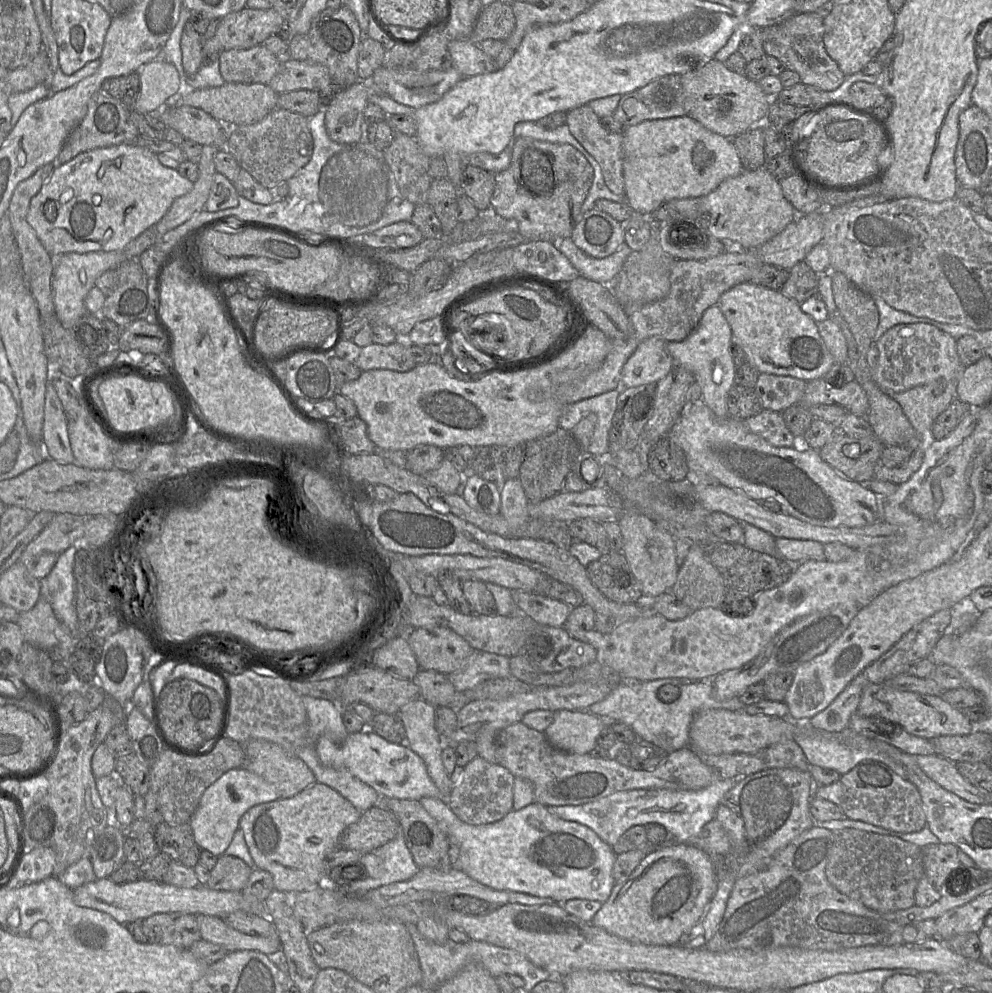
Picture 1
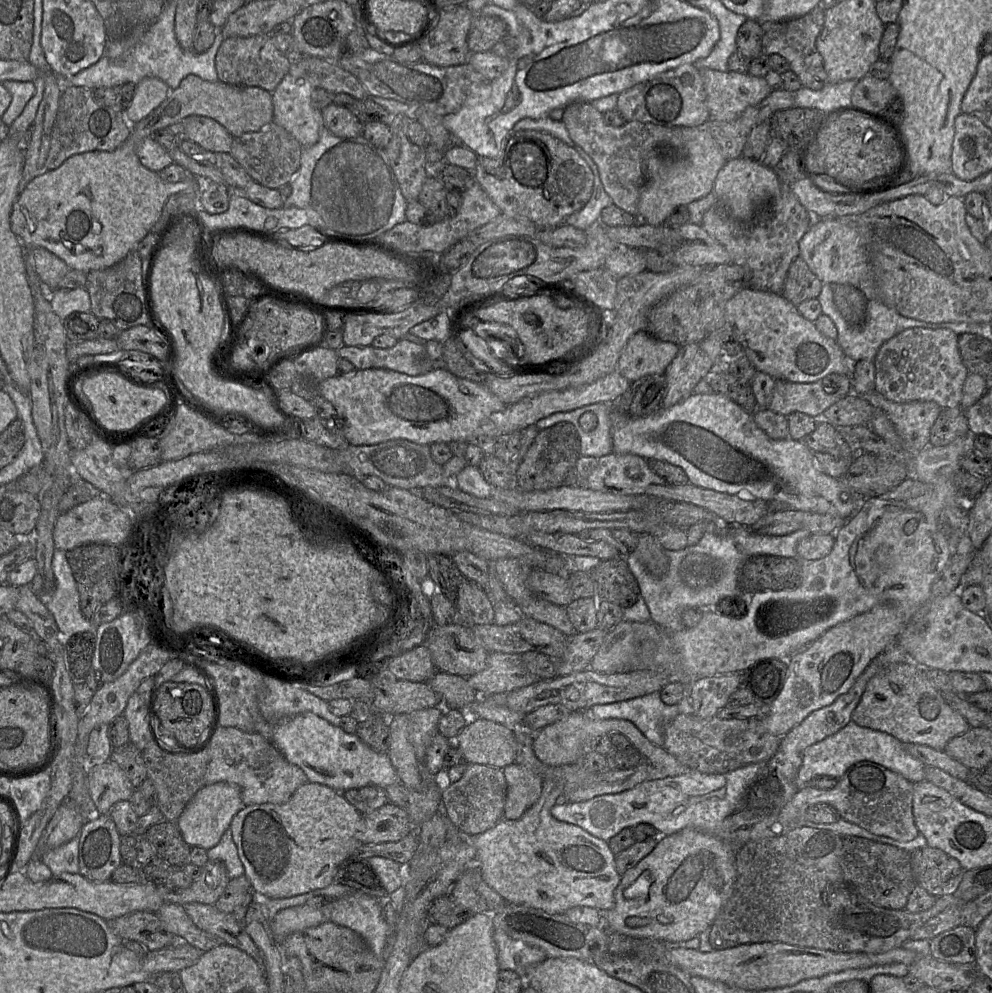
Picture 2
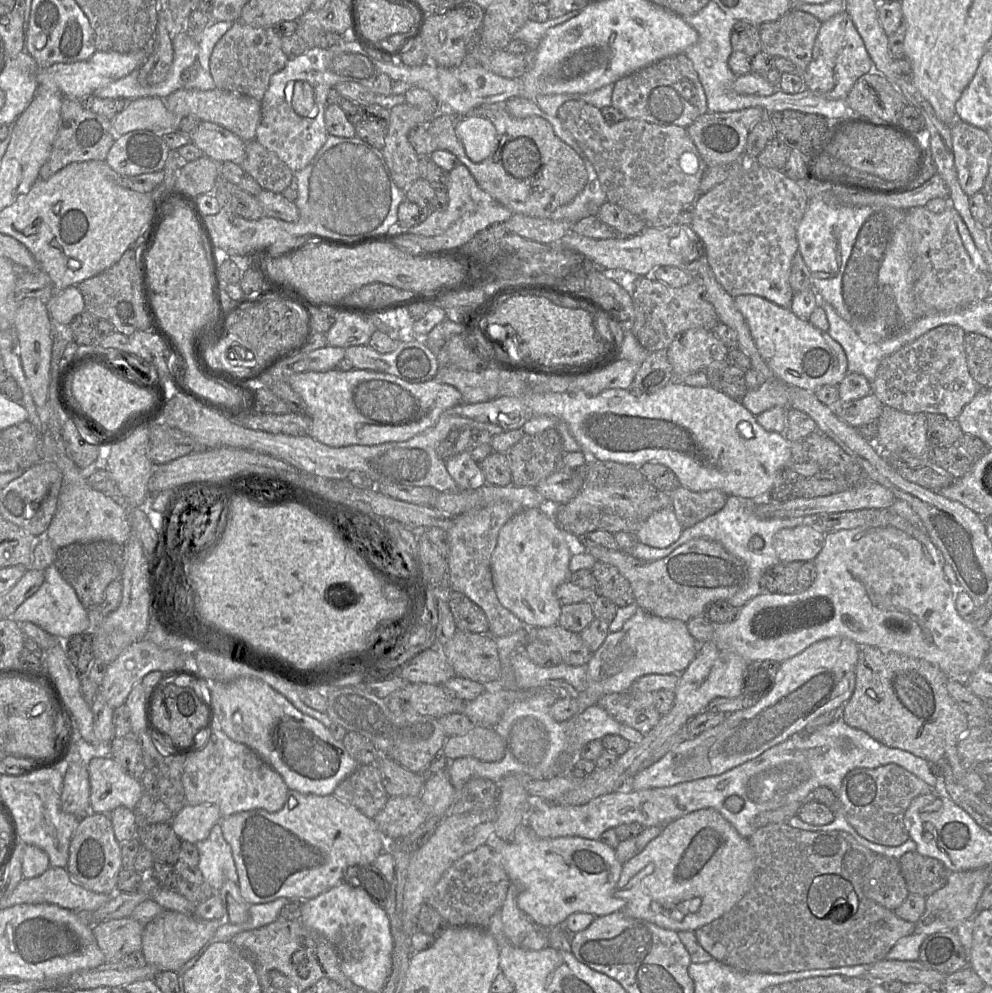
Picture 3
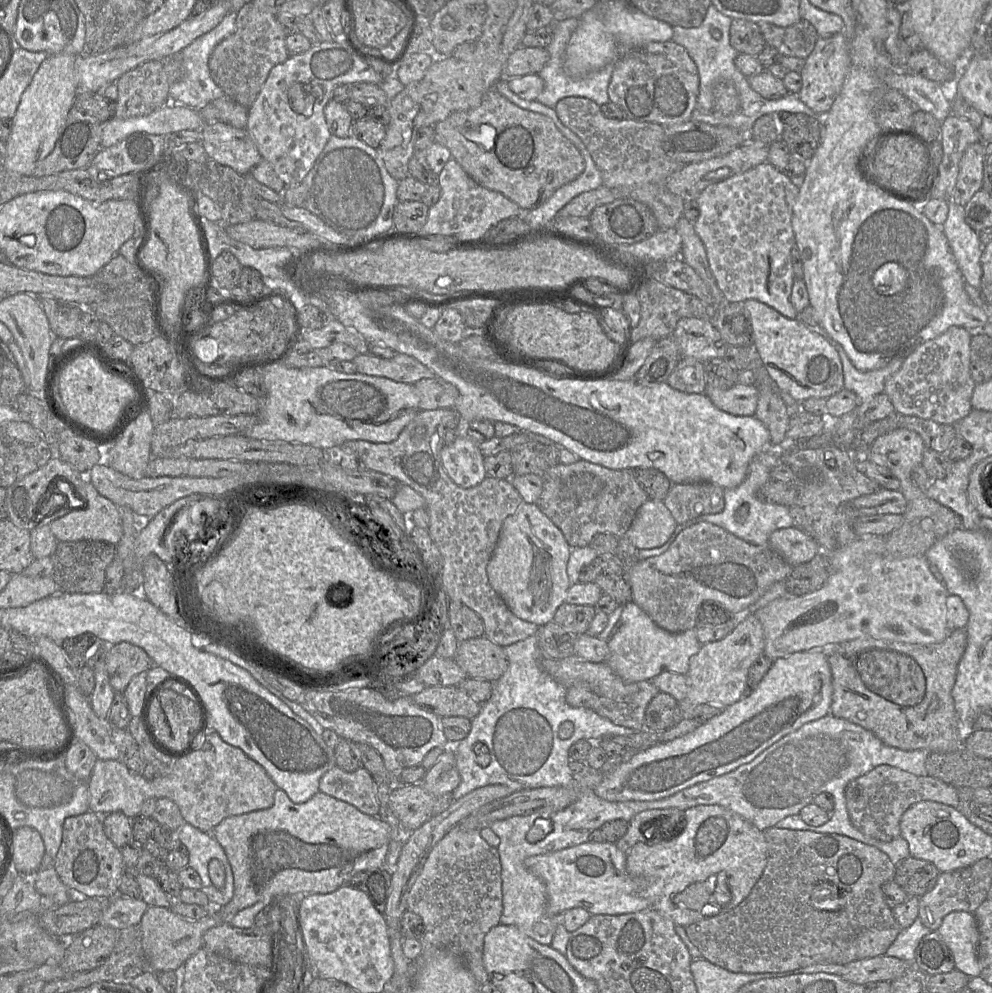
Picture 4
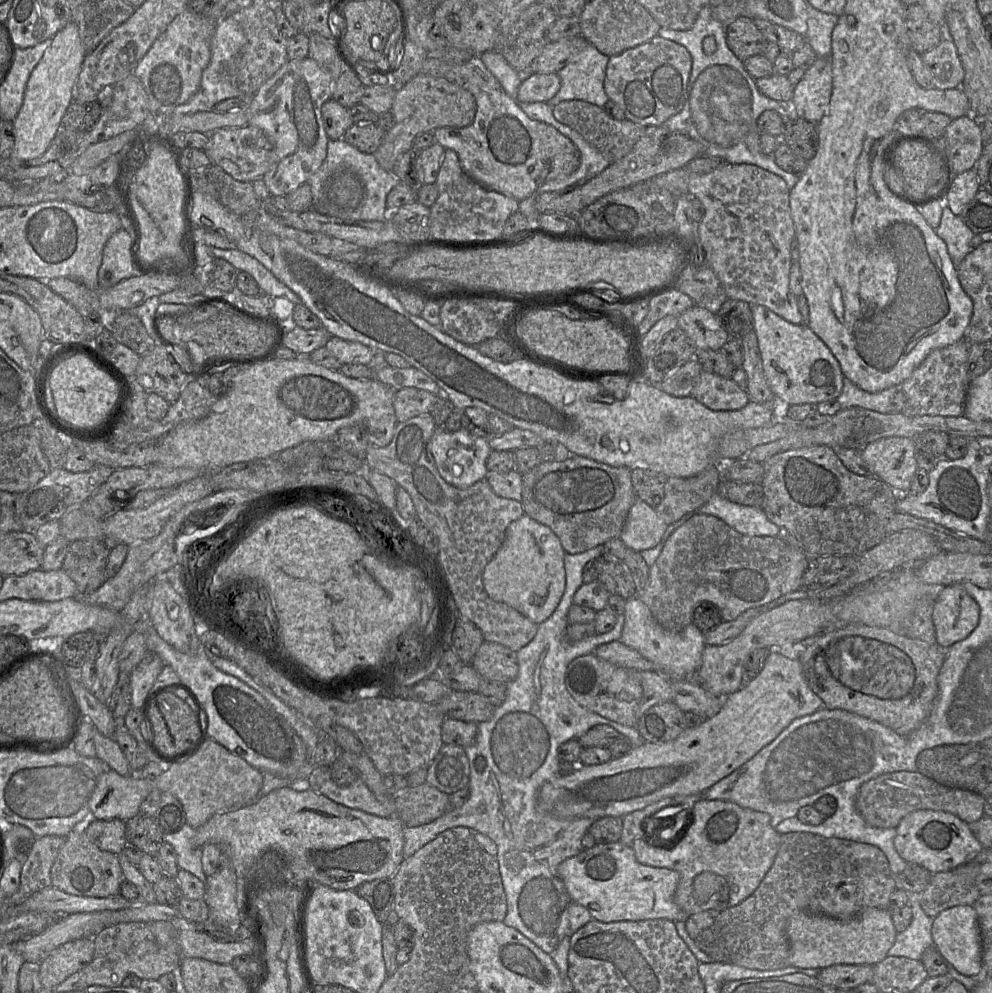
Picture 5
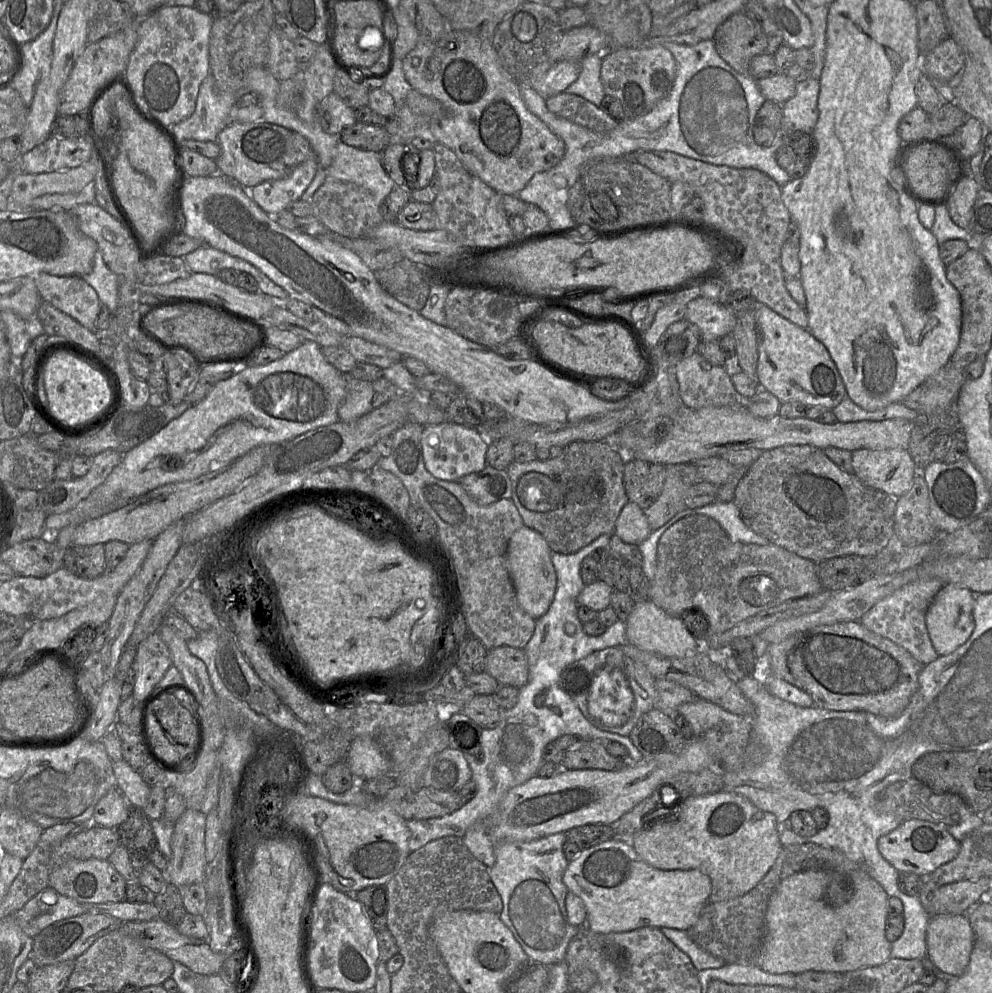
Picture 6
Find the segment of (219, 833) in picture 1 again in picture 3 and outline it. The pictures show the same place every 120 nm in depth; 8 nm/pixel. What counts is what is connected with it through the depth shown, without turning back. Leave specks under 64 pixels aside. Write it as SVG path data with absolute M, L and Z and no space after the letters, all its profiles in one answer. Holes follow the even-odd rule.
M200 804L185 805L170 824L181 841L196 844L205 840L220 821L221 812L217 805Z

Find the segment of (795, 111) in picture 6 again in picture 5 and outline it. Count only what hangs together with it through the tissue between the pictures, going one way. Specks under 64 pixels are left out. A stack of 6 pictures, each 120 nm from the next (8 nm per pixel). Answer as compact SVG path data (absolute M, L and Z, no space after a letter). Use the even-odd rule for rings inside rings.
M817 57L803 78L794 87L792 101L797 116L817 124L826 113L832 93L832 61L829 57Z

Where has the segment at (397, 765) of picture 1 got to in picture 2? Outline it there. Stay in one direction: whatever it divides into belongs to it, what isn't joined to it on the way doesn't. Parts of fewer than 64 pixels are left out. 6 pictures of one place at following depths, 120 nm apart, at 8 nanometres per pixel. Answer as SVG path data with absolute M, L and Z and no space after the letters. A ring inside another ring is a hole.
M312 712L301 713L272 727L270 741L290 763L304 771L308 782L323 784L339 792L368 785L385 789L389 785L400 782L387 752L373 750L356 733L347 733L341 727L329 723Z

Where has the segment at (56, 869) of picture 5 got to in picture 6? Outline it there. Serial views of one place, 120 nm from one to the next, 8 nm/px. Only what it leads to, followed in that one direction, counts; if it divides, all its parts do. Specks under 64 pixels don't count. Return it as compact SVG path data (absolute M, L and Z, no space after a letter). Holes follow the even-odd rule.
M67 860L51 871L48 886L81 903L100 904L126 900L126 881L108 860Z

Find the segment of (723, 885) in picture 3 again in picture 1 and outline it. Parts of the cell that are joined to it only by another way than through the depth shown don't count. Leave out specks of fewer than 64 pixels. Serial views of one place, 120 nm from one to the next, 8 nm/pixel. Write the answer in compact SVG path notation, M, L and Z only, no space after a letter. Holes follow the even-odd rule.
M685 842L663 843L626 878L617 881L609 898L590 921L608 933L645 945L680 945L700 924L717 890L713 859Z

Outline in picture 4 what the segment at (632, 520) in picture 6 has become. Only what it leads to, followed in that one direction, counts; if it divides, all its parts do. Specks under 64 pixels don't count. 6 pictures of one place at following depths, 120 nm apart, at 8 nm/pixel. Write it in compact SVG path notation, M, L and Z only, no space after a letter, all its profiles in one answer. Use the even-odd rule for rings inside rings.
M647 500L638 509L626 537L638 550L662 546L677 523L663 501Z

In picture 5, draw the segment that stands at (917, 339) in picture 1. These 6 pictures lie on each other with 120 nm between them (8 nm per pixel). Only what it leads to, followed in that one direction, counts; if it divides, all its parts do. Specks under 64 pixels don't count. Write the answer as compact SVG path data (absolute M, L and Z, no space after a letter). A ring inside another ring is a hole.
M964 339L932 351L899 387L906 395L906 404L901 411L906 416L950 416L964 414L969 387L967 359L969 345Z

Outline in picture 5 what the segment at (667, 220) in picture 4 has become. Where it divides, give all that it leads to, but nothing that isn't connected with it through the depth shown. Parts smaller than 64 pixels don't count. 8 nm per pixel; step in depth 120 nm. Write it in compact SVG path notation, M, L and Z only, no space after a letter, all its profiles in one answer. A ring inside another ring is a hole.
M562 100L552 108L555 119L579 132L583 138L607 155L612 162L627 155L643 134L646 127L630 120L616 120L610 117L602 107L584 100Z

